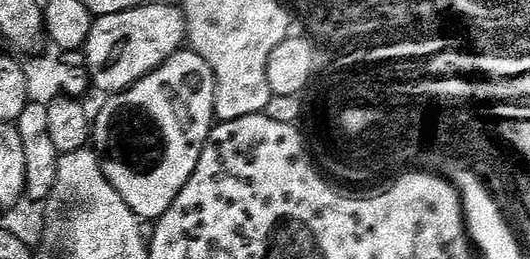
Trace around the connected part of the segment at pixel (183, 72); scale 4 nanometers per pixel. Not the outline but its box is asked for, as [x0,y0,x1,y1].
[92,49,216,221]

